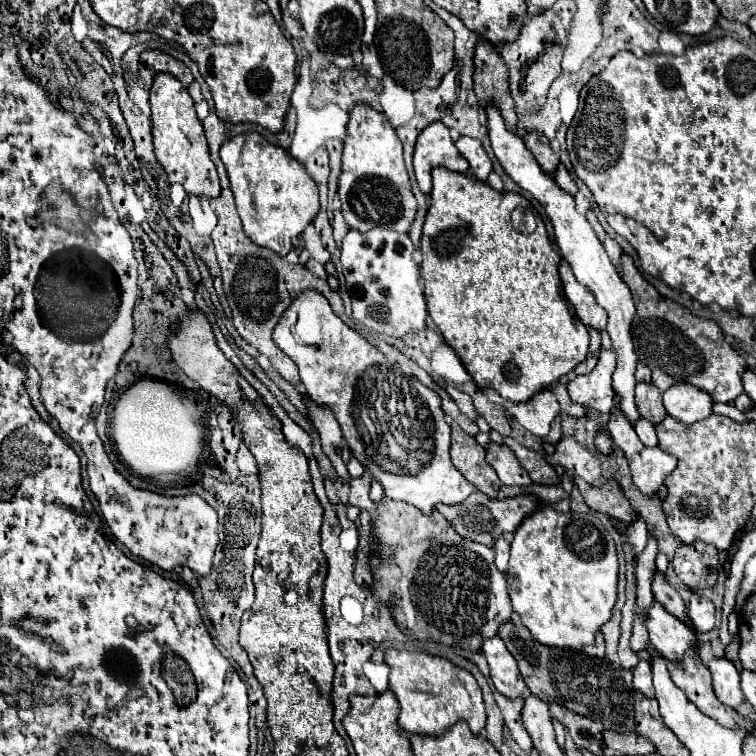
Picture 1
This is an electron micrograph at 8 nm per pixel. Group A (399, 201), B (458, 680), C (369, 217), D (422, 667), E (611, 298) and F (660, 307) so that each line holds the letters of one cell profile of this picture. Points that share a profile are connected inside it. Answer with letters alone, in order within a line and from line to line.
A C
B D
E
F

